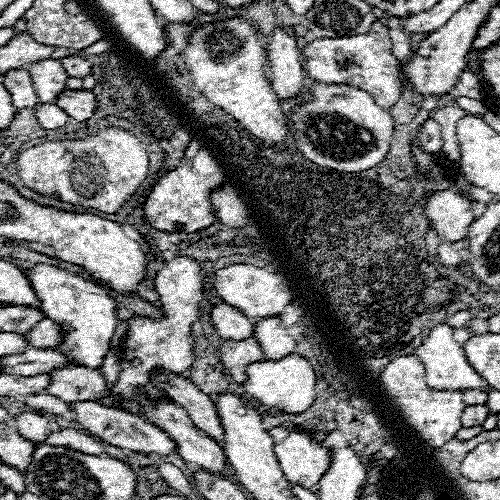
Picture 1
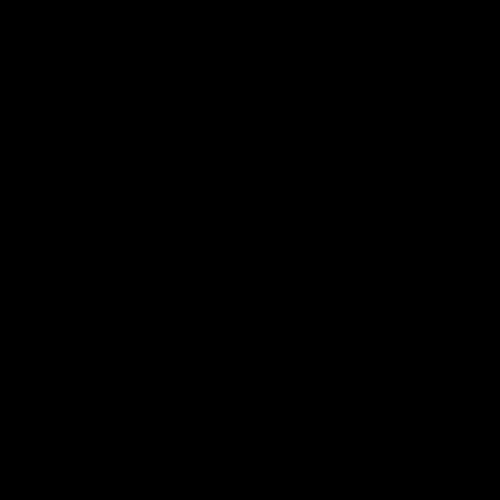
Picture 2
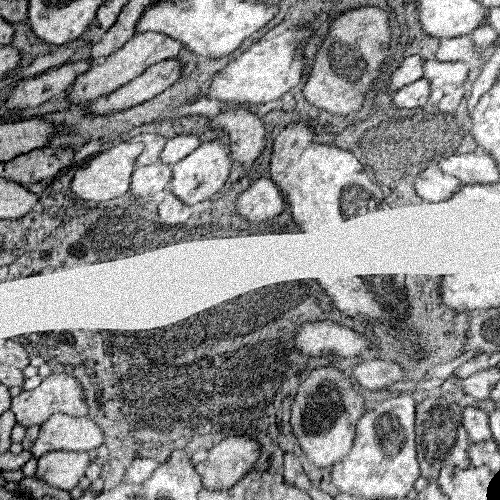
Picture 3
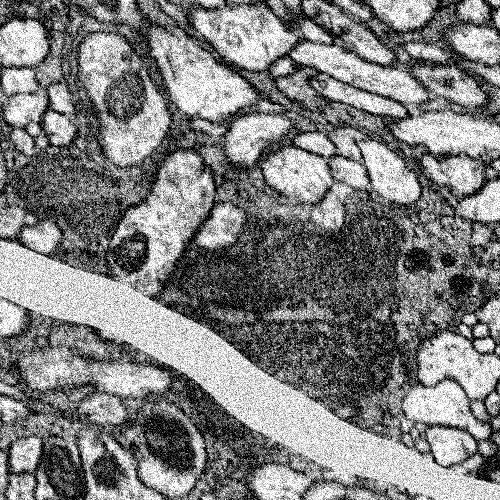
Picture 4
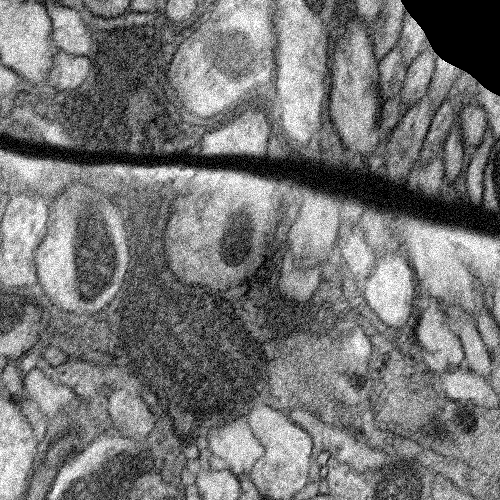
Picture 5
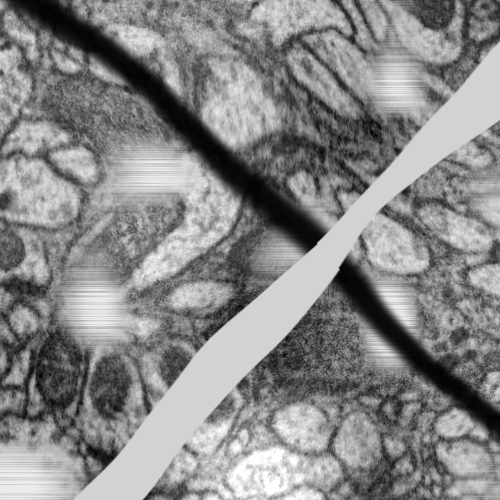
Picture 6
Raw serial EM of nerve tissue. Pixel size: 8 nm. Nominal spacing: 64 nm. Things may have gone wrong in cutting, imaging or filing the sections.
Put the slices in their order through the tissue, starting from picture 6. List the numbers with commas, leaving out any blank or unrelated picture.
6, 3, 4, 1, 5

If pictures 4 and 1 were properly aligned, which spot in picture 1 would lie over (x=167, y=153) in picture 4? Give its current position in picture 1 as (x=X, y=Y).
(x=148, y=204)

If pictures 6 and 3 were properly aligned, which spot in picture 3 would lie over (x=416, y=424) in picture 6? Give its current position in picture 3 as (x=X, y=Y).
(x=113, y=444)

